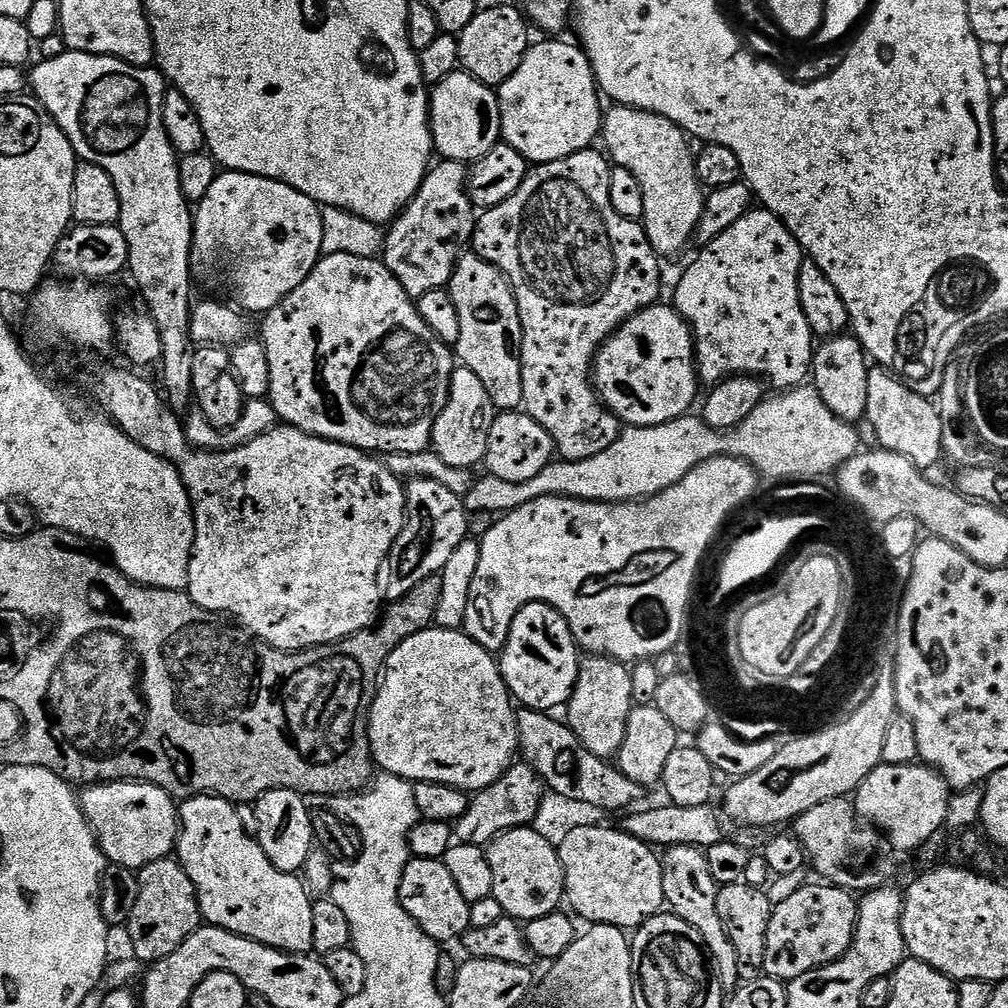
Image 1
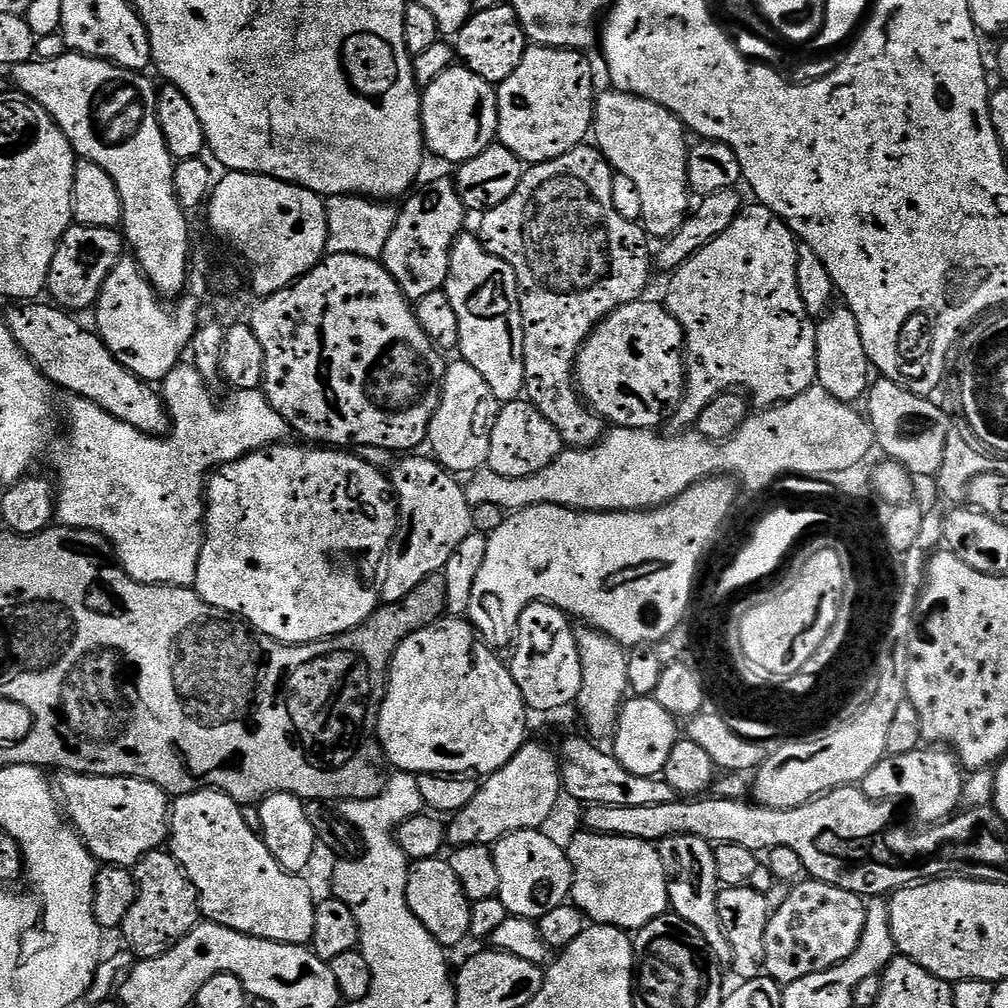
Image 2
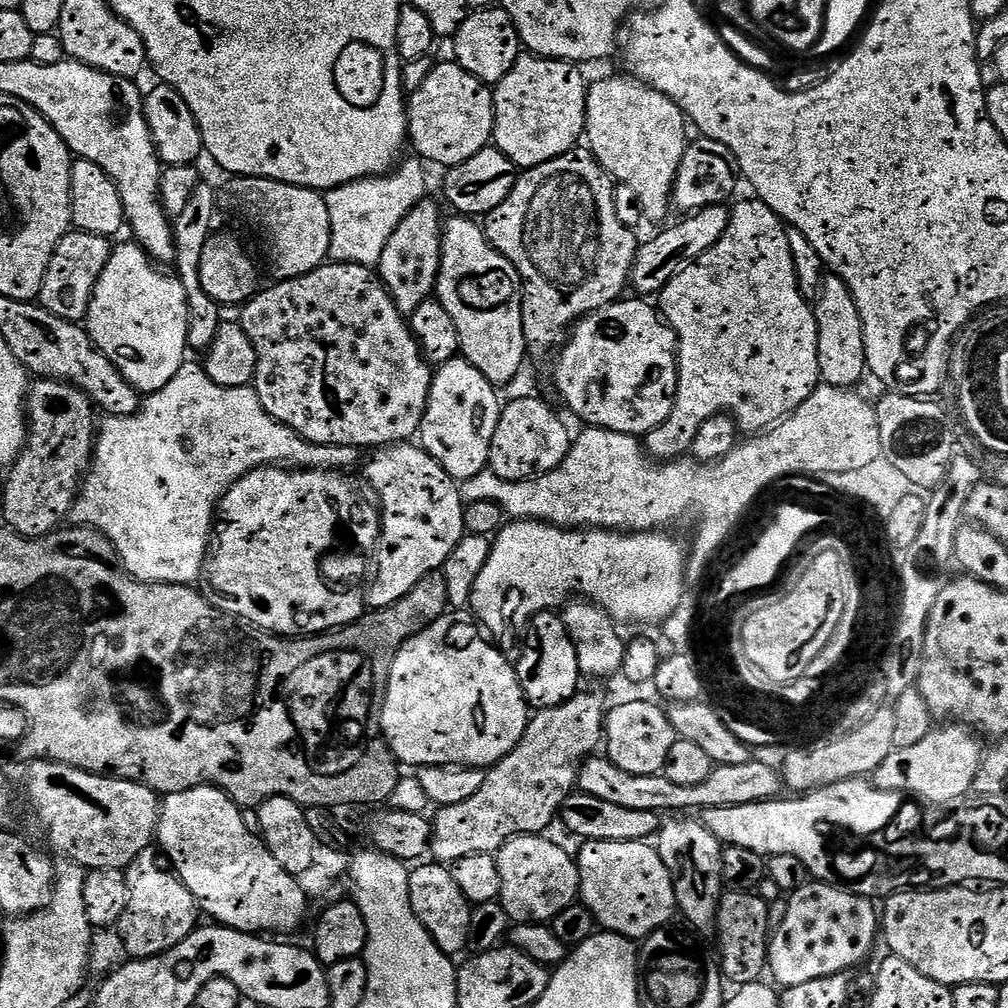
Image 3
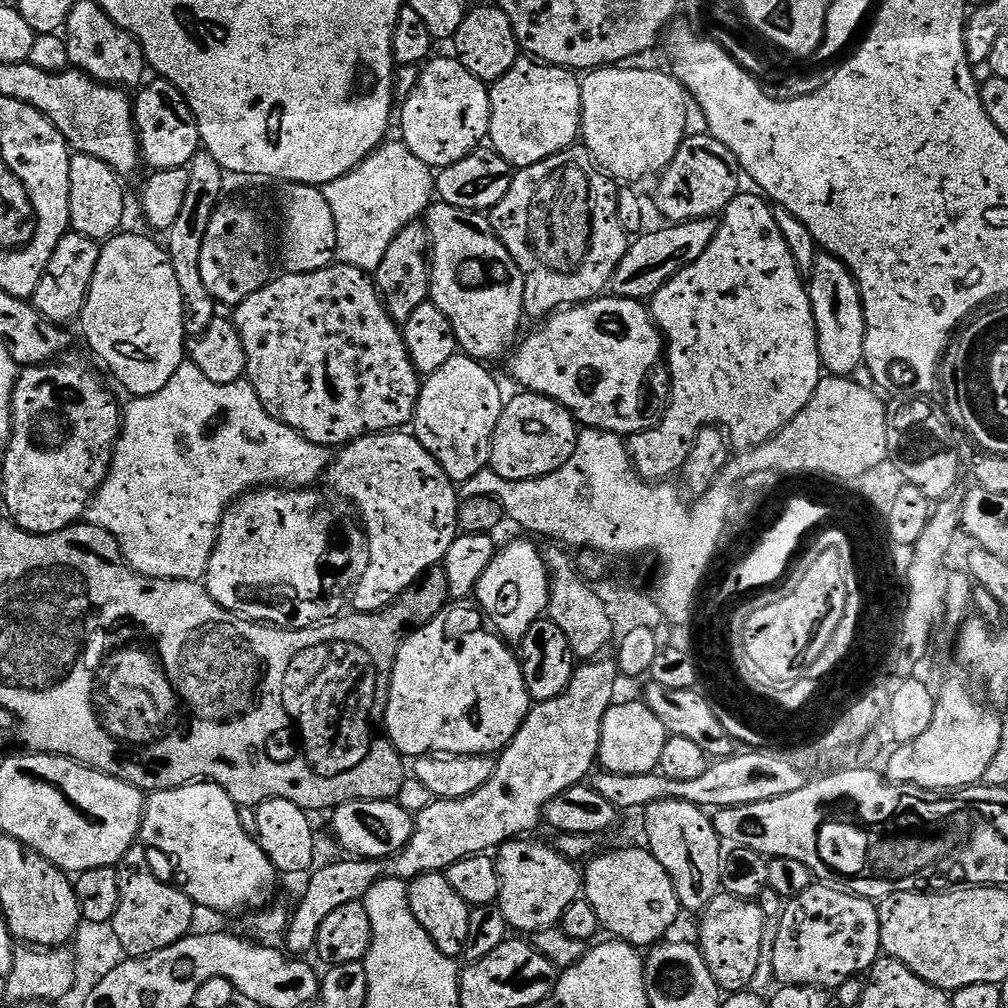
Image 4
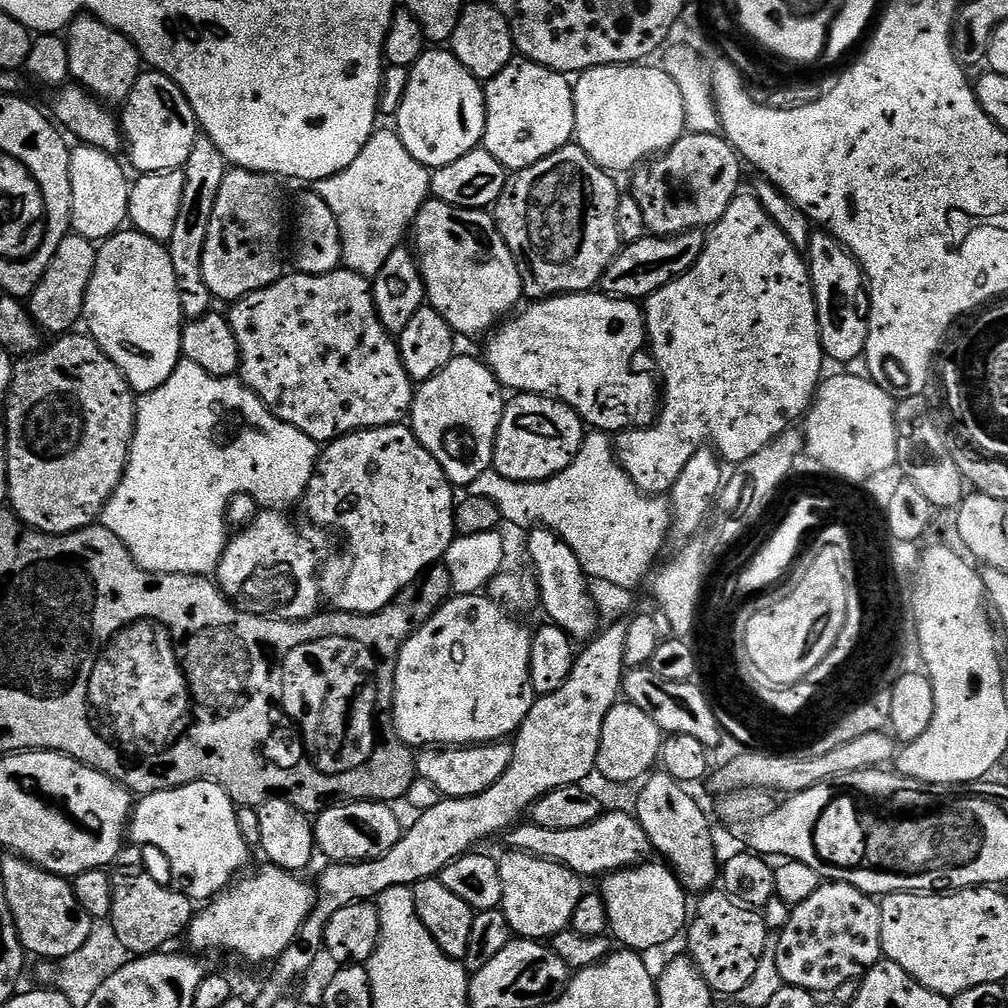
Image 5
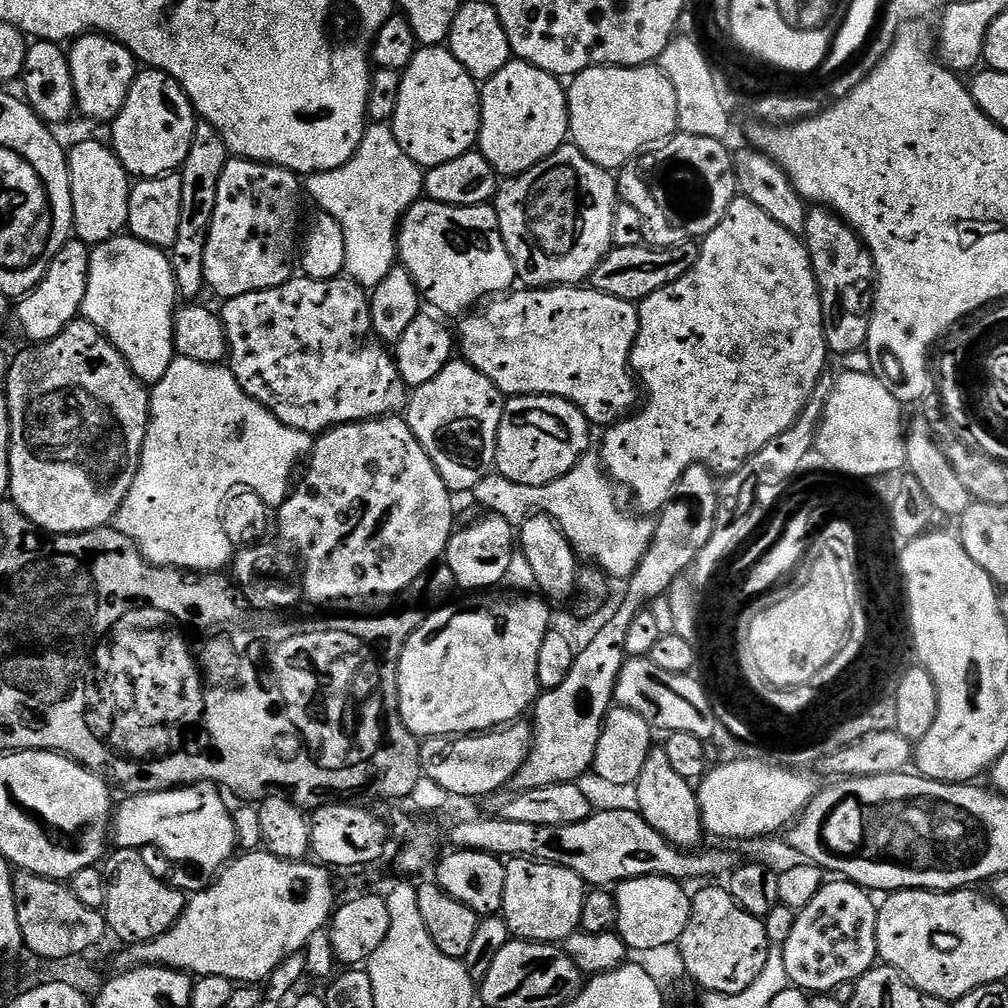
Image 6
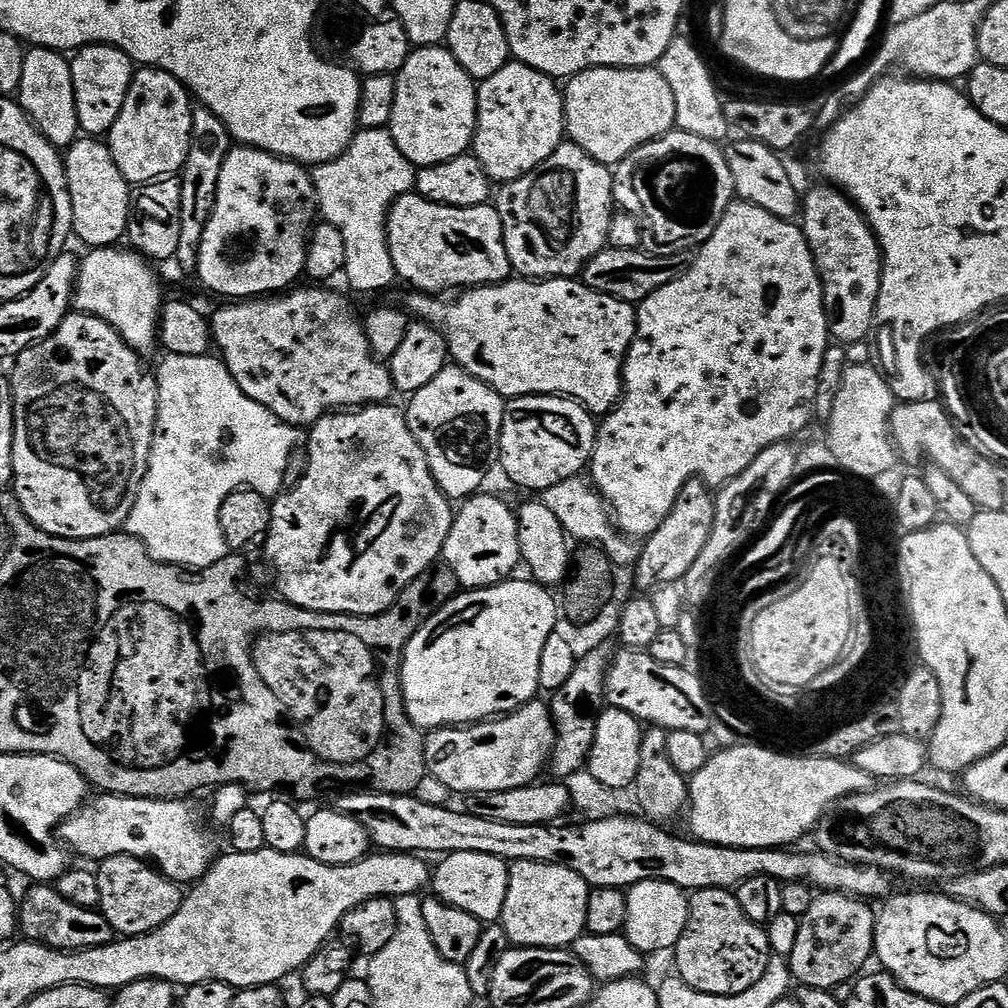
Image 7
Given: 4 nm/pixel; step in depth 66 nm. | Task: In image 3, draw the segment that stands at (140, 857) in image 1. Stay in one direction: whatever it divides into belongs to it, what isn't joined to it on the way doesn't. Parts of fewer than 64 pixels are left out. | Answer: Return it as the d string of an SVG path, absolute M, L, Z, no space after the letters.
M34 760L27 765L28 768L24 772L24 792L28 795L28 804L32 807L34 815L40 819L40 824L44 827L44 832L48 835L48 840L54 847L65 852L71 861L83 866L85 869L91 870L94 868L122 868L127 869L127 866L132 859L142 850L146 850L153 843L156 835L156 824L160 820L160 805L157 793L153 792L144 784L136 784L133 780L118 780L111 776L95 776L93 772L83 772L77 768L71 768L65 764L56 764L53 760Z

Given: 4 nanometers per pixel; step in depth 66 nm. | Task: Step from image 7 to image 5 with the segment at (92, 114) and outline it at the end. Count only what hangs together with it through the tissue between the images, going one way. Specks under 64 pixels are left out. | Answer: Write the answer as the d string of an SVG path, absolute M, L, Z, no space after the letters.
M87 14L77 16L68 25L66 39L70 58L69 77L85 92L91 92L97 100L112 106L123 105L142 71L140 51L118 30Z

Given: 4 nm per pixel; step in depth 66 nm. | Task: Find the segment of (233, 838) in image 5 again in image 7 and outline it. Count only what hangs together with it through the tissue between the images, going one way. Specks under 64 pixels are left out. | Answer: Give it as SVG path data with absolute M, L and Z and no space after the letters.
M111 794L97 797L97 800L92 798L85 802L58 829L59 839L73 853L76 851L93 862L111 856L133 856L151 862L177 882L199 882L217 859L212 836L200 825L200 816L187 799L143 800Z

